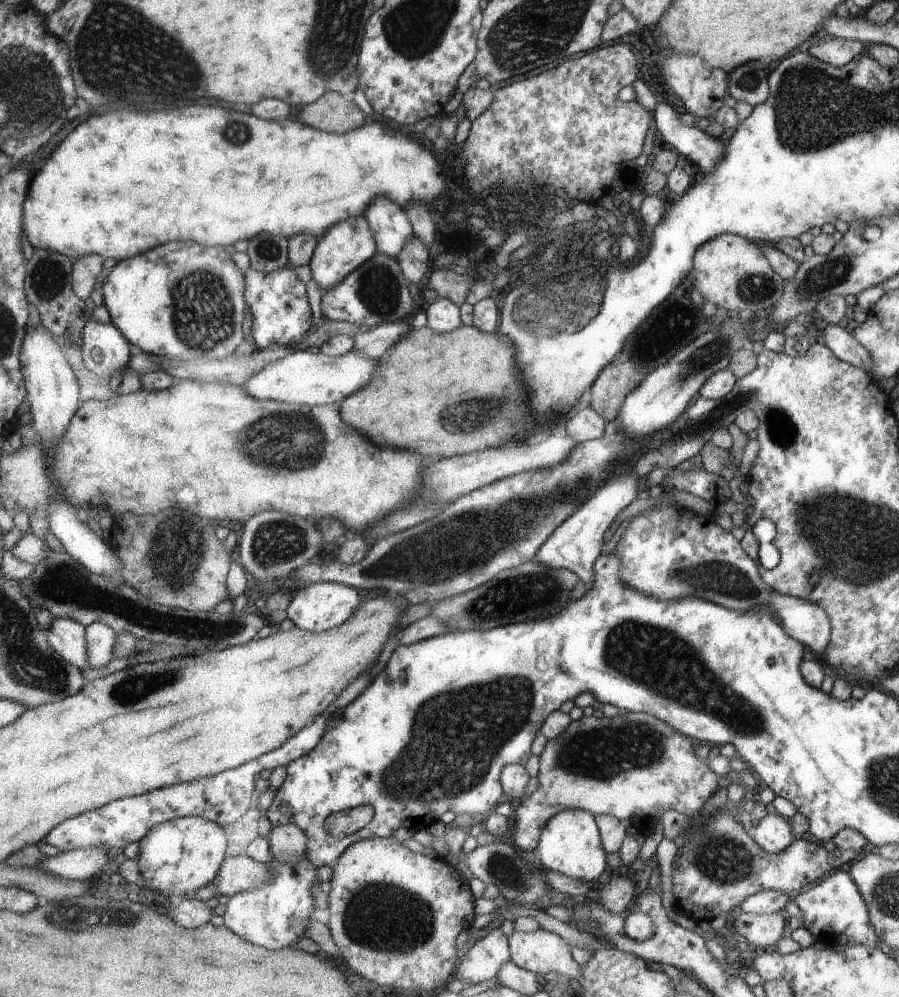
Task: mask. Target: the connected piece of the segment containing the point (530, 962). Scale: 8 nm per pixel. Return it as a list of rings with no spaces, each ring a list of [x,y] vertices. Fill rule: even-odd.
[[[550,930],[514,931],[508,941],[511,962],[519,968],[548,977],[564,975],[575,981],[582,976],[582,968],[574,961],[570,946]]]

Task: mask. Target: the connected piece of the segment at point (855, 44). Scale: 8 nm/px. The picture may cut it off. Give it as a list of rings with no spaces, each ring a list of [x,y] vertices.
[[[830,36],[823,42],[814,43],[808,50],[808,54],[826,64],[842,67],[861,54],[865,46],[864,42],[858,40]]]

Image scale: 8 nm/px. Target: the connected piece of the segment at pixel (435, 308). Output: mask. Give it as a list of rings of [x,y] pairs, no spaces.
[[[440,297],[430,302],[425,312],[428,318],[427,327],[434,332],[446,334],[463,325],[462,309],[448,298]]]

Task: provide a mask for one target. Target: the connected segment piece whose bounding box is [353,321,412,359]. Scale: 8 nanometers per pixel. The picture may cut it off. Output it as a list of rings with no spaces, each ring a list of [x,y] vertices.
[[[404,321],[380,324],[379,327],[360,330],[354,337],[356,344],[353,350],[362,352],[368,358],[380,359],[390,346],[394,346],[410,330],[412,330],[412,326]]]

